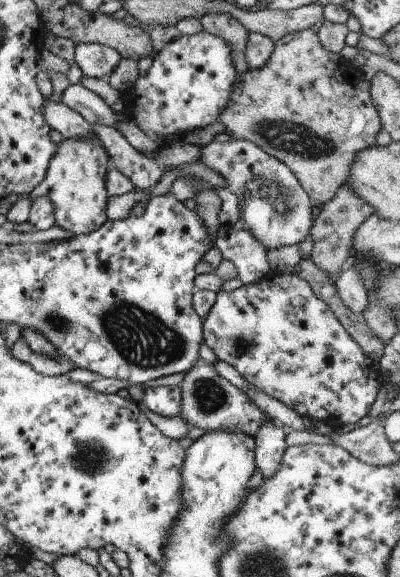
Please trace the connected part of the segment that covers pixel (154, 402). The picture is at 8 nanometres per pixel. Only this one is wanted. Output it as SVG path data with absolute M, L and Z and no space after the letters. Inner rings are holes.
M178 385L149 387L143 390L143 406L160 416L178 416L181 410L181 390Z

